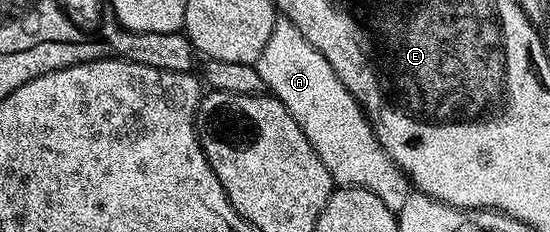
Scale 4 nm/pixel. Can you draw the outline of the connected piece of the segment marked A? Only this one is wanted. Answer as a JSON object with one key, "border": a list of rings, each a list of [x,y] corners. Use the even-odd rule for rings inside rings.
{"border":[[[283,16],[277,17],[274,28],[270,32],[270,40],[266,40],[266,48],[262,48],[262,56],[258,56],[254,65],[258,76],[262,76],[267,91],[284,105],[286,112],[290,112],[290,116],[294,116],[306,140],[310,140],[314,152],[318,152],[318,160],[326,164],[326,172],[330,172],[333,183],[337,187],[366,188],[374,192],[378,200],[386,204],[386,208],[399,212],[402,204],[406,204],[410,193],[408,175],[384,151],[378,136],[372,130],[372,125],[364,115],[364,109],[360,107],[360,101],[349,92],[346,84],[342,84],[342,80],[338,78],[338,72],[334,72],[334,68],[330,66],[330,60],[326,60],[326,56],[322,56],[322,52],[318,52],[314,44],[310,44],[310,40],[298,30],[295,23]]]}

